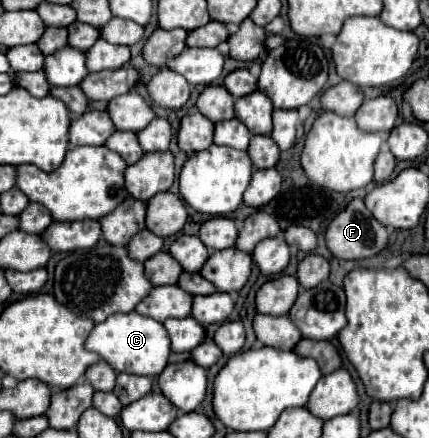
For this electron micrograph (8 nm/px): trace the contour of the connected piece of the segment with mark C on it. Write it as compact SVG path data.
M137 311L111 315L103 323L97 323L91 335L87 337L85 347L89 351L99 353L119 373L127 371L133 375L147 375L147 377L159 377L165 365L169 363L169 355L171 355L171 339L163 323L145 317Z

